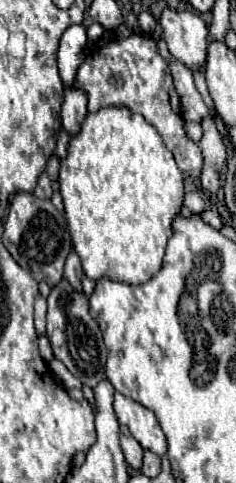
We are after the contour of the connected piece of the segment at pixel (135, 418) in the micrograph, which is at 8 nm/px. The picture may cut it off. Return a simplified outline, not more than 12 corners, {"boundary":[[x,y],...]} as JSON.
{"boundary":[[115,393],[117,419],[131,435],[163,457],[167,441],[155,413]]}

